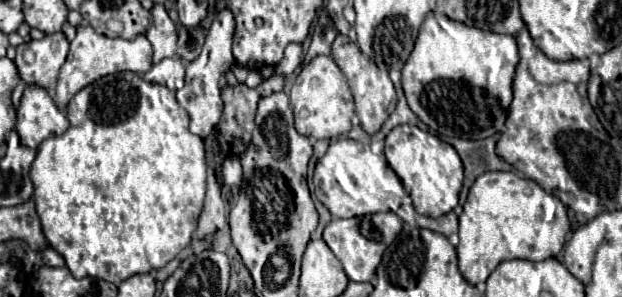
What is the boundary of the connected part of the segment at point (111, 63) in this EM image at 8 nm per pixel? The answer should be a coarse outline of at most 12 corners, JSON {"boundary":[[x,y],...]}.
{"boundary":[[89,25],[61,67],[55,105],[109,73],[149,71],[145,35],[127,41]]}

